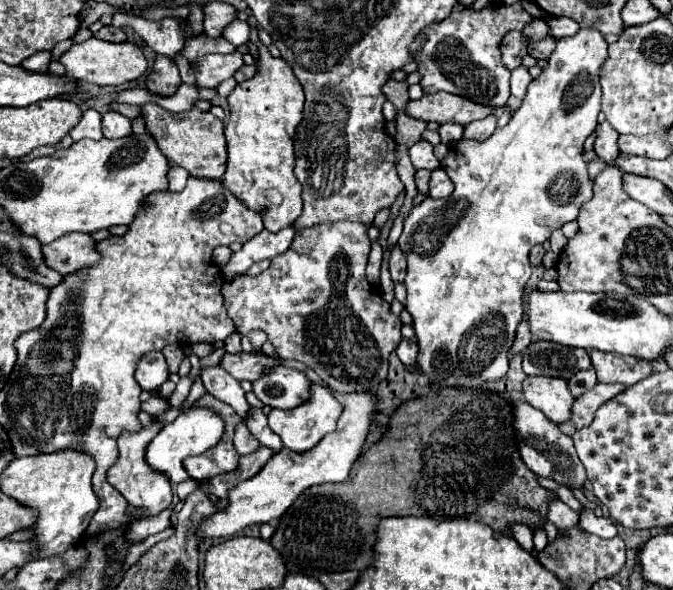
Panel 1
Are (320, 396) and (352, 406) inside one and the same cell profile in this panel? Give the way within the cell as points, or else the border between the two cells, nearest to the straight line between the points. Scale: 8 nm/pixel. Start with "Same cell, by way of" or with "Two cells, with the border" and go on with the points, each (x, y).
Two cells, with the border (310, 450), (325, 435), (332, 433), (337, 428), (338, 418), (342, 413), (342, 405), (338, 404), (331, 390)

